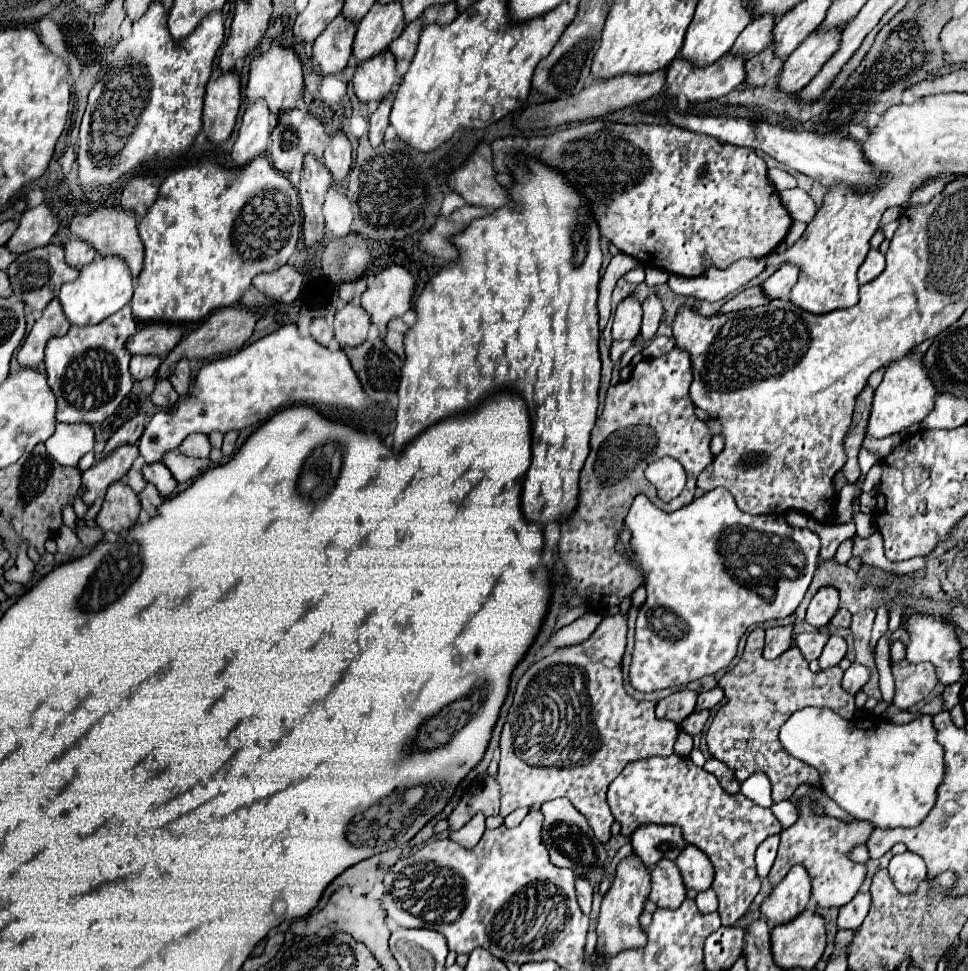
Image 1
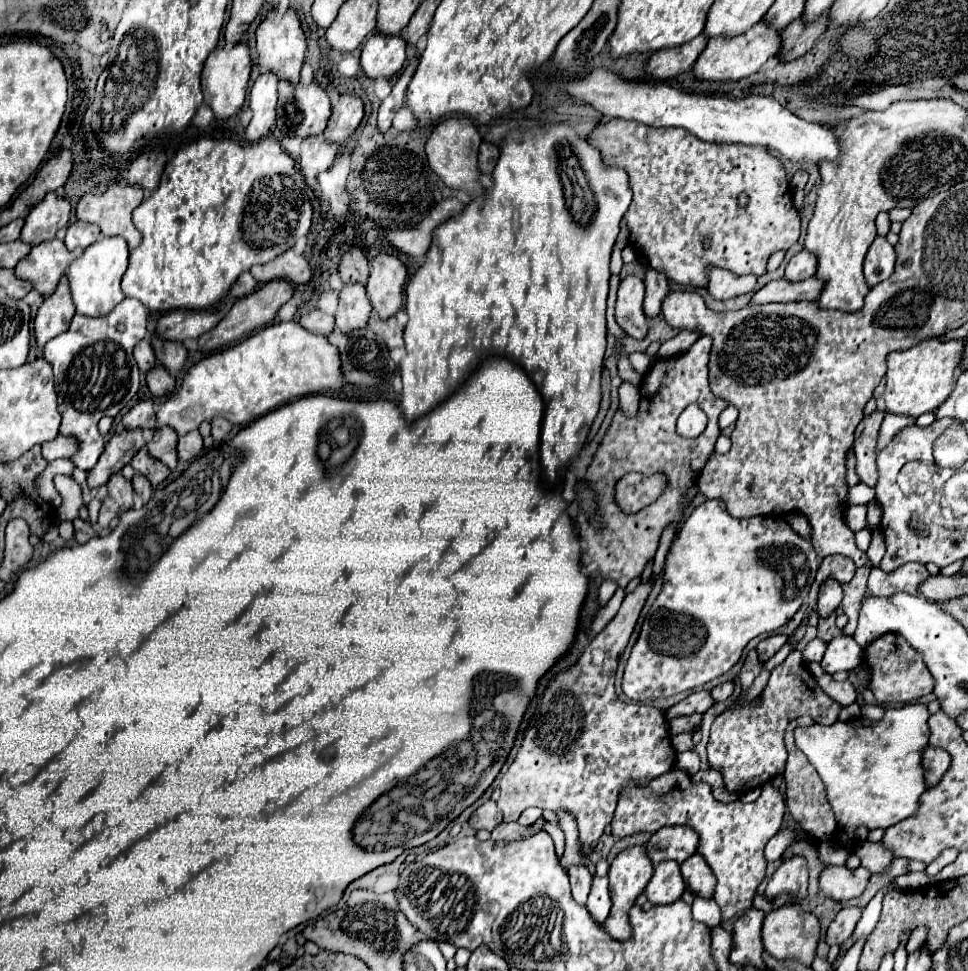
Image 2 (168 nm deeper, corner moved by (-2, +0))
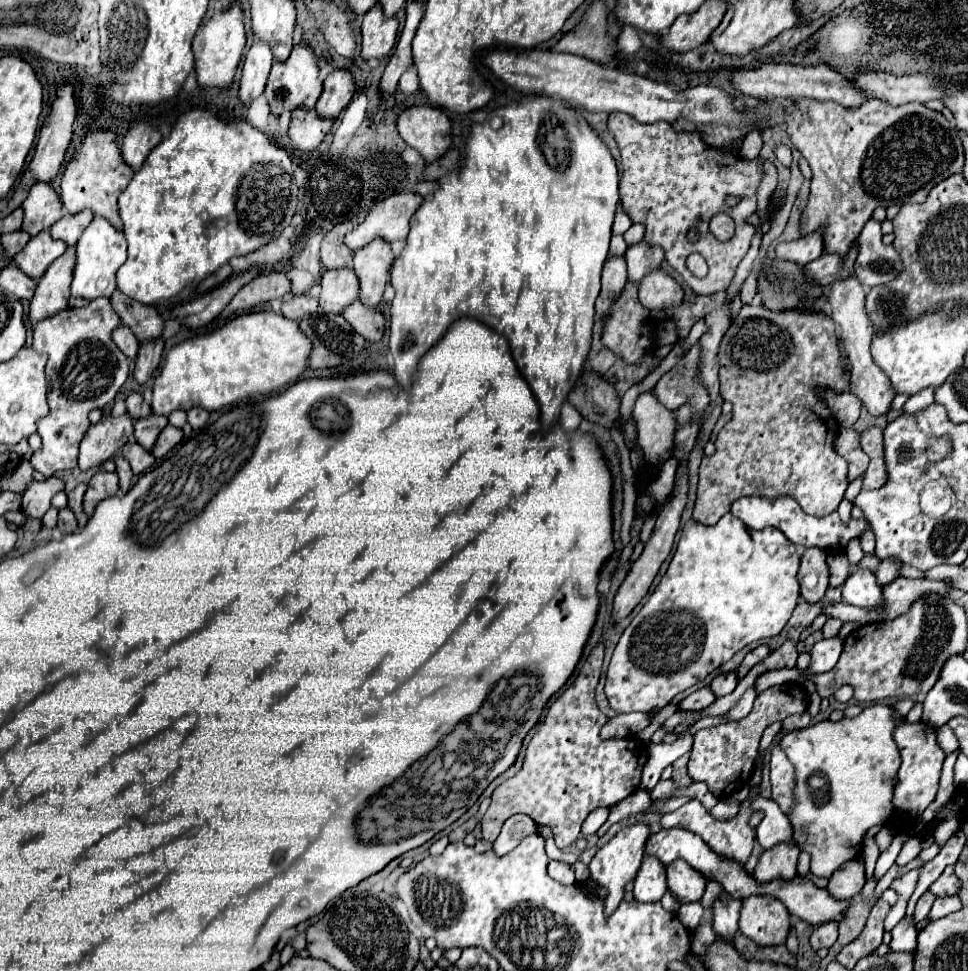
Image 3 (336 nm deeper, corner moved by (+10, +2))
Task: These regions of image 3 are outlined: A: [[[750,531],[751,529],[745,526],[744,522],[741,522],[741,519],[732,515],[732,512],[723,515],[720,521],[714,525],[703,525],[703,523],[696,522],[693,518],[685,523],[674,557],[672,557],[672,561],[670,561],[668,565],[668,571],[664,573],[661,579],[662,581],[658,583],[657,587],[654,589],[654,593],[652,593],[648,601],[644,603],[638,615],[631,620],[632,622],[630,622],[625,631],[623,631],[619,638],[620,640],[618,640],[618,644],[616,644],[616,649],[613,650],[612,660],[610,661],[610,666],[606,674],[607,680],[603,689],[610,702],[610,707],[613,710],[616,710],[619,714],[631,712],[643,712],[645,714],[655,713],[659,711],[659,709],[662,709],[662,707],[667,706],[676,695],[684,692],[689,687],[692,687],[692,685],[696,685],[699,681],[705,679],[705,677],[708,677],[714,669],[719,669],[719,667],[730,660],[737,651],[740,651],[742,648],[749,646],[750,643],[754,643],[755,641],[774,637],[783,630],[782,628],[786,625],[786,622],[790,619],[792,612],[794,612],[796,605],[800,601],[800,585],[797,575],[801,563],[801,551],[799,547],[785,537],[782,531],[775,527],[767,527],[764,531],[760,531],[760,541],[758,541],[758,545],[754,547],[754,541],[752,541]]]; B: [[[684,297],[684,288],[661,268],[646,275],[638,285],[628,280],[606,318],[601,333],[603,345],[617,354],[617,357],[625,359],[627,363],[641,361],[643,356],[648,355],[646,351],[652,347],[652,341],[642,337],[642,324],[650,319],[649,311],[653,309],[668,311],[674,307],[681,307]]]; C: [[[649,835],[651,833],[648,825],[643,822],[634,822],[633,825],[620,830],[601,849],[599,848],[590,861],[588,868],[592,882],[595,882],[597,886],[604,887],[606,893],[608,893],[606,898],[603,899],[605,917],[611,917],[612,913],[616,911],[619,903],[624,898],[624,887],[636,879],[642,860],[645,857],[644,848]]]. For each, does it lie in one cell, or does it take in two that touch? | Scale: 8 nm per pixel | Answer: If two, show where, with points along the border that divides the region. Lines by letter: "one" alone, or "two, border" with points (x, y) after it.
A: one
B: two, border (638, 285), (638, 299), (649, 310)
C: one

